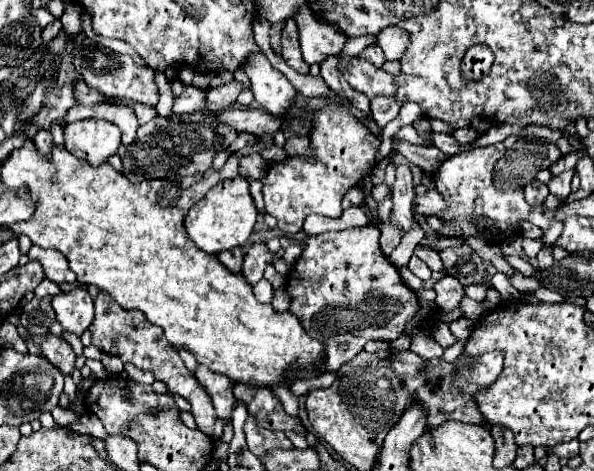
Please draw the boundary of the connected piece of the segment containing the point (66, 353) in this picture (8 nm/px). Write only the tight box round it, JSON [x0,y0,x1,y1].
[41,333,75,375]

